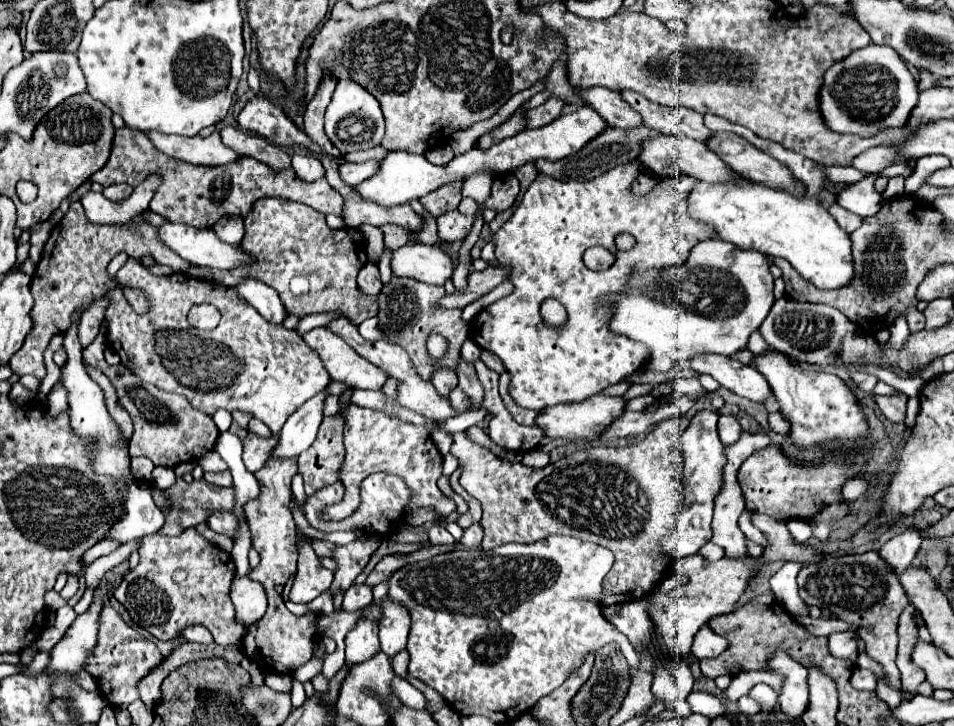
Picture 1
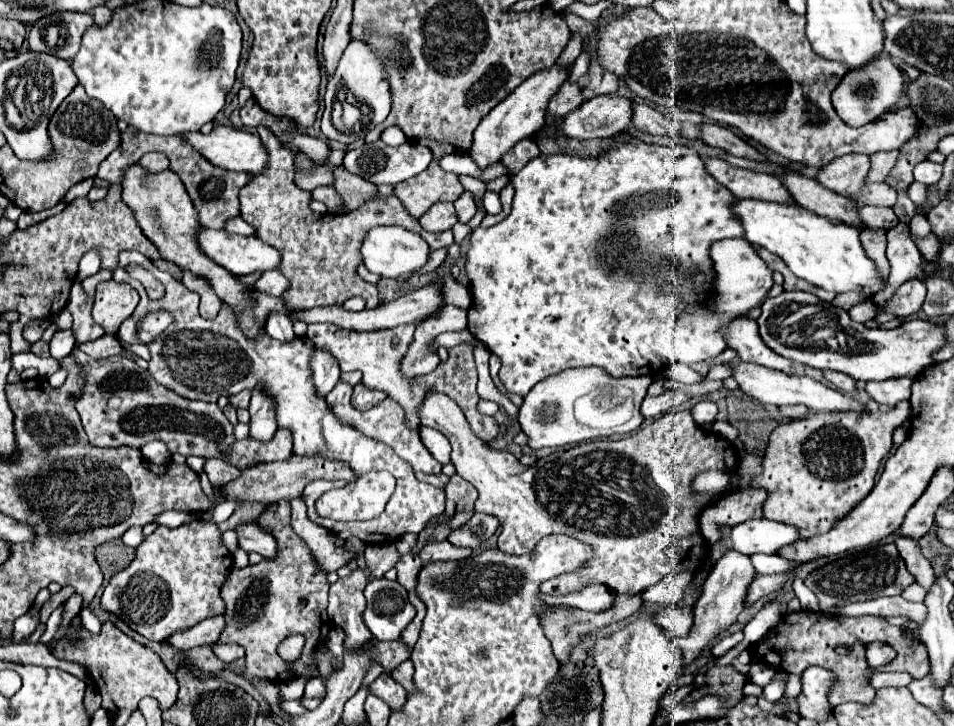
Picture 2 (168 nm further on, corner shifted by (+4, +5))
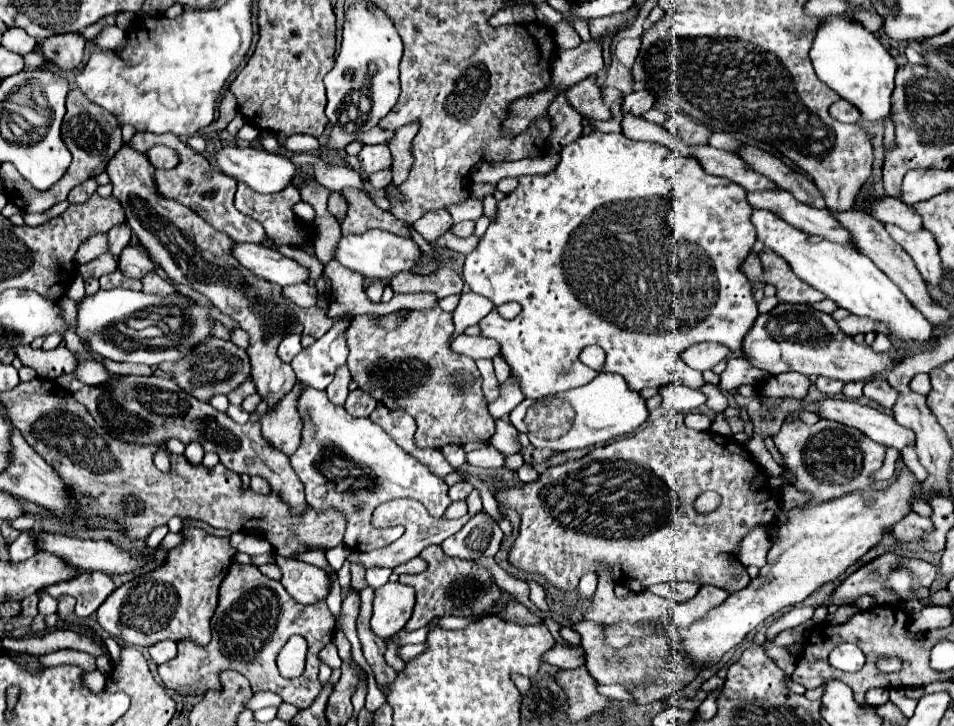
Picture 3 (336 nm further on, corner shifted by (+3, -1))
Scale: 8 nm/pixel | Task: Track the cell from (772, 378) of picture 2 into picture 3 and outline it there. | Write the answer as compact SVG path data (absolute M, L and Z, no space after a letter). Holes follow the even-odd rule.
M831 398L817 402L817 406L821 418L845 424L849 428L857 428L859 432L863 432L865 436L883 446L901 452L905 446L915 444L915 432L911 432L911 428L897 424L893 416L887 416L885 412L875 410L871 406L863 406L853 400L831 400Z

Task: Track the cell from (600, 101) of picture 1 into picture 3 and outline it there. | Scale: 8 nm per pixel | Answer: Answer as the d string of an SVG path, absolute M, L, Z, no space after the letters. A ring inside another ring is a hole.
M691 146L691 150L695 152L699 164L715 176L723 176L733 180L735 184L743 186L747 192L759 192L759 190L775 190L777 186L767 180L763 174L755 172L753 168L749 168L745 164L743 158L739 158L739 154L733 152L725 152L725 150L717 150L711 146Z

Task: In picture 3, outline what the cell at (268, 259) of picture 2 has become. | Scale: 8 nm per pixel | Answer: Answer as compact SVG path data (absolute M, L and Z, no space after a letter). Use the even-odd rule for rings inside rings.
M235 244L233 256L239 260L241 266L251 270L255 276L275 282L279 286L291 286L309 280L309 270L305 266L265 246Z

